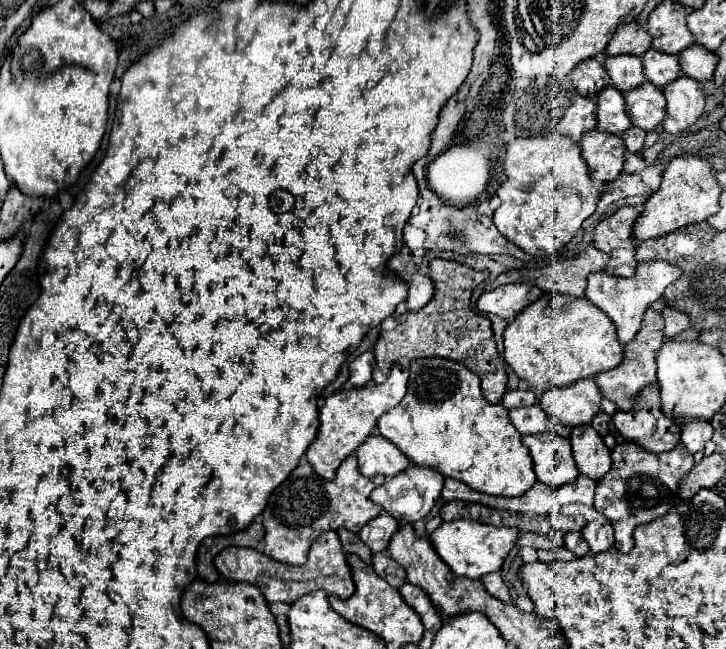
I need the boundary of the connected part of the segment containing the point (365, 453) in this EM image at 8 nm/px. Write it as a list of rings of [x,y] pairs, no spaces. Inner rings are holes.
[[[371,435],[361,443],[355,451],[357,461],[359,461],[359,471],[365,477],[373,477],[377,473],[385,477],[395,477],[397,473],[405,471],[409,467],[409,459],[393,447],[387,439],[381,439],[379,435]]]

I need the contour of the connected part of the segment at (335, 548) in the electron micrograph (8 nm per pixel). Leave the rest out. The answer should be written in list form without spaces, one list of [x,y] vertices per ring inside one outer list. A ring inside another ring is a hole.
[[[345,527],[329,533],[321,533],[311,549],[309,549],[309,557],[307,563],[301,567],[291,567],[291,565],[283,565],[271,557],[267,557],[265,553],[257,551],[257,549],[247,549],[247,547],[227,547],[223,549],[217,557],[215,557],[215,567],[217,571],[229,579],[229,581],[245,581],[251,585],[257,585],[261,589],[261,593],[265,595],[267,603],[293,603],[299,597],[303,597],[305,593],[323,589],[327,595],[337,595],[339,599],[349,599],[355,591],[355,583],[351,579],[351,571],[349,565],[345,561],[345,553],[341,551],[341,547],[345,549],[345,553],[355,553],[361,561],[371,563],[371,551],[369,547],[365,547],[365,543],[361,543],[361,539],[357,539],[355,533],[347,531]],[[337,535],[341,545],[337,543]]]

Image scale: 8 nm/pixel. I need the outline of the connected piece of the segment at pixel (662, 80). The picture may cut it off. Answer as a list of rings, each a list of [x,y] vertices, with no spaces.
[[[649,49],[647,53],[641,55],[643,59],[643,71],[647,81],[655,83],[655,87],[663,89],[667,83],[675,81],[679,77],[679,63],[677,63],[677,55],[667,55],[655,49]]]

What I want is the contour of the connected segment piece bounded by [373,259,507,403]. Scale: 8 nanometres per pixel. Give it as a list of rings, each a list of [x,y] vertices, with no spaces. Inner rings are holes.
[[[433,259],[429,263],[429,271],[427,271],[429,279],[433,281],[435,285],[435,295],[433,299],[419,311],[415,313],[405,313],[403,319],[399,319],[397,327],[393,331],[383,331],[373,347],[373,353],[375,353],[375,375],[373,375],[373,383],[381,383],[381,373],[387,375],[391,371],[391,367],[395,363],[399,363],[399,359],[421,359],[421,357],[443,357],[443,359],[451,359],[451,361],[457,361],[457,363],[463,363],[465,367],[469,367],[473,373],[479,375],[481,379],[481,389],[483,389],[483,395],[489,403],[499,403],[503,393],[507,391],[507,373],[505,373],[505,367],[499,359],[499,353],[497,353],[497,347],[495,347],[495,339],[493,339],[493,331],[491,331],[491,321],[479,313],[475,313],[469,303],[471,303],[471,293],[473,289],[487,279],[487,271],[477,271],[477,269],[471,269],[467,265],[461,265],[461,263],[455,263],[455,261],[445,261],[445,259]]]

